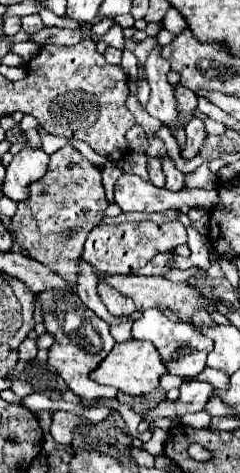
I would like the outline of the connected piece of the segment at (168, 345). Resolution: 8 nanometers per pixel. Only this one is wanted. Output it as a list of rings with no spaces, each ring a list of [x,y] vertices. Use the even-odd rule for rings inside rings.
[[[149,309],[143,313],[141,319],[133,321],[133,333],[131,339],[147,339],[151,341],[159,355],[163,357],[163,361],[169,367],[171,375],[179,375],[183,379],[193,379],[195,375],[199,375],[205,369],[205,357],[207,353],[213,349],[213,341],[205,339],[205,335],[201,335],[191,323],[183,323],[183,321],[171,321],[167,319],[161,311],[157,309]]]

